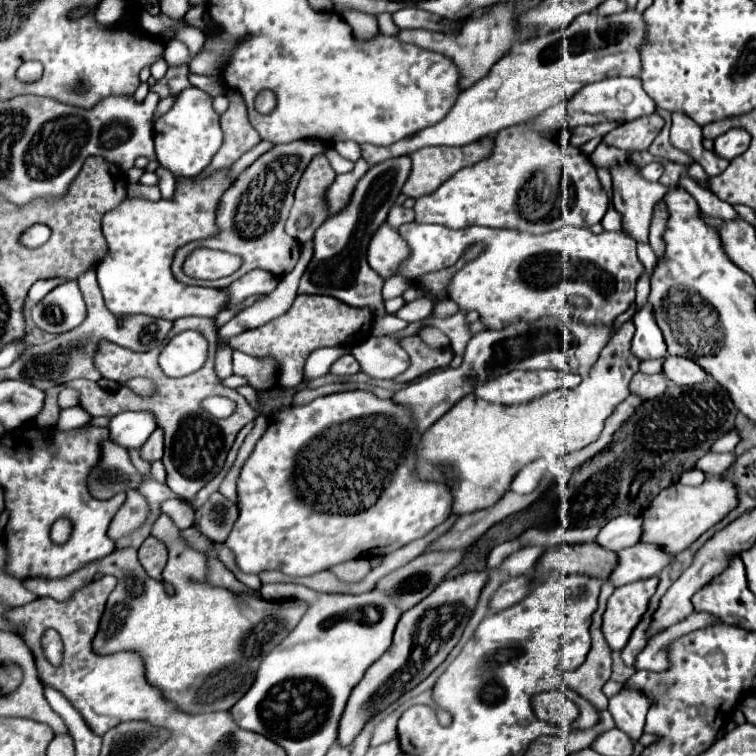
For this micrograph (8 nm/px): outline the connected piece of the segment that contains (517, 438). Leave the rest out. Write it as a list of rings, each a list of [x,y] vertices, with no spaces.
[[[624,322],[622,328],[608,340],[604,350],[600,352],[598,362],[592,366],[590,374],[576,388],[560,388],[550,394],[520,406],[498,406],[490,404],[474,394],[462,398],[442,420],[434,422],[420,438],[418,444],[418,460],[416,460],[416,478],[418,480],[438,480],[446,482],[452,490],[452,514],[462,516],[470,512],[478,512],[494,506],[510,488],[514,476],[530,462],[540,456],[562,456],[572,450],[580,450],[586,444],[594,442],[604,428],[604,420],[612,414],[614,406],[620,404],[630,392],[628,384],[632,376],[638,372],[640,360],[630,352],[630,340],[634,336],[634,324]]]

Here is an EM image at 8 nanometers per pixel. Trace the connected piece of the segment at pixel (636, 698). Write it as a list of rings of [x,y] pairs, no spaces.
[[[622,689],[609,699],[608,710],[612,712],[616,728],[626,732],[632,740],[640,738],[637,743],[646,746],[648,742],[654,740],[654,734],[644,733],[642,735],[644,718],[646,718],[648,706],[651,704],[652,701],[646,694],[642,694],[638,690]]]

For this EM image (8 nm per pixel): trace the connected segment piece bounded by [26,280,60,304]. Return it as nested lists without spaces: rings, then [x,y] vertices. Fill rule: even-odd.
[[[38,280],[38,282],[30,288],[30,292],[28,292],[28,296],[26,296],[26,302],[36,304],[36,302],[42,300],[52,288],[56,288],[58,284],[60,284],[60,280]]]

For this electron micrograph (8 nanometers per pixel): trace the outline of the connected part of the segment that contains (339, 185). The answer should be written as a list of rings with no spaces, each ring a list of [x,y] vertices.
[[[360,158],[356,162],[356,168],[348,174],[338,174],[336,180],[330,184],[330,188],[326,190],[326,206],[328,206],[328,216],[338,214],[346,204],[350,204],[354,188],[358,184],[358,180],[368,172],[368,164]]]

